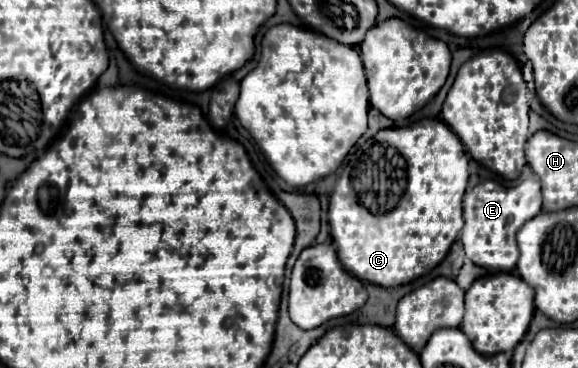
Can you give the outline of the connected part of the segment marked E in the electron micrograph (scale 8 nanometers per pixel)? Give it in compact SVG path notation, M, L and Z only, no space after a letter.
M535 173L534 179L524 177L524 181L517 183L515 187L503 187L492 180L475 185L463 197L465 227L461 231L461 241L467 257L479 267L487 267L487 269L495 269L495 271L513 271L517 265L517 259L519 259L519 247L515 241L515 233L523 227L525 221L533 219L539 213L541 213L541 179L537 177L537 173Z

